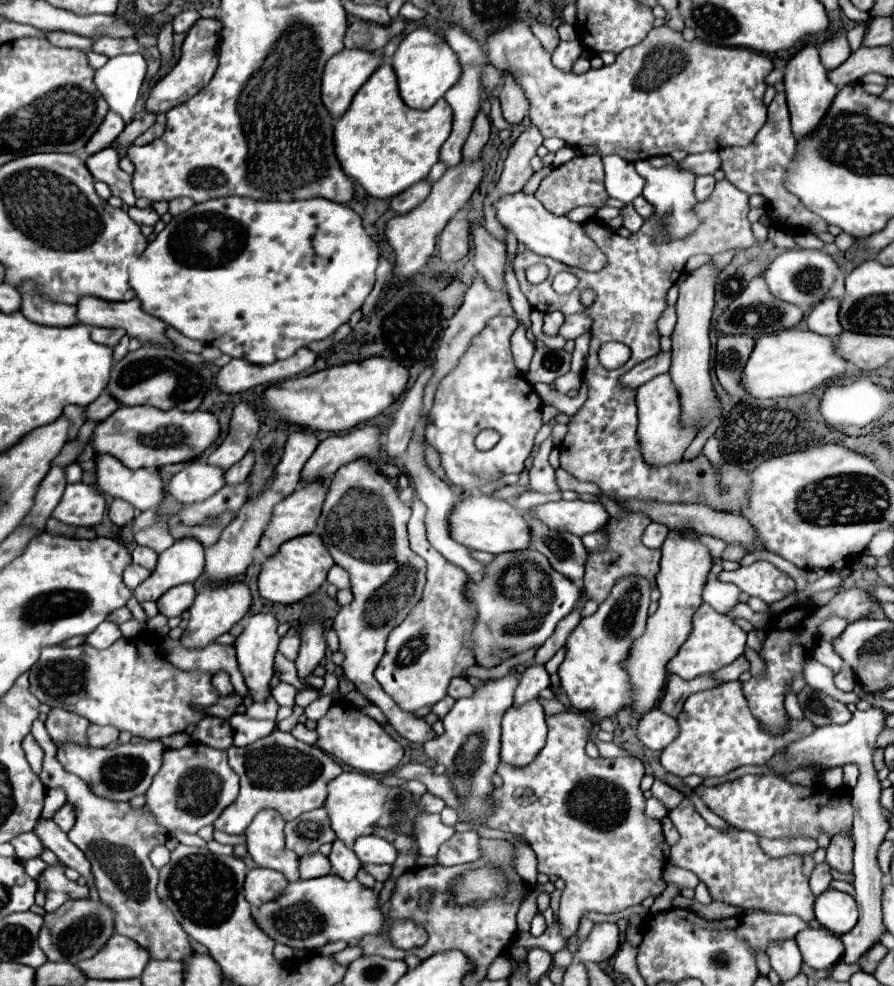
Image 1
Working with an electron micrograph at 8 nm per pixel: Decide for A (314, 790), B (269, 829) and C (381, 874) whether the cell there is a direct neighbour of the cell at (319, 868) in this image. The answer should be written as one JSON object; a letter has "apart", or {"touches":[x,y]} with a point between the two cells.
{"A":"apart","B":{"touches":[297,868]},"C":"apart"}

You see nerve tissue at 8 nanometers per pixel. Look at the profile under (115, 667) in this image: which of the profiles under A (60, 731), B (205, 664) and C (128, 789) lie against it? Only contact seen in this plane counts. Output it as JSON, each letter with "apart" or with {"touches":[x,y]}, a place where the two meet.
{"A":{"touches":[73,712]},"B":{"touches":[177,666]},"C":{"touches":[151,740]}}

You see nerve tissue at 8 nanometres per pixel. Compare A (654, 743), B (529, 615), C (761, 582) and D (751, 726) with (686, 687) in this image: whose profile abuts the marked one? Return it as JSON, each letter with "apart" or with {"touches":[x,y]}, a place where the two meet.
{"A":{"touches":[665,712]},"B":"apart","C":"apart","D":{"touches":[694,693]}}

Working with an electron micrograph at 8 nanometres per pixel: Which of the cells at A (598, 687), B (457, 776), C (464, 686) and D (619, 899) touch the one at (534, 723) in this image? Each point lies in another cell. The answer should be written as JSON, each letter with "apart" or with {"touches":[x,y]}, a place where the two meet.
{"A":"apart","B":{"touches":[501,729]},"C":"apart","D":{"touches":[536,753]}}

